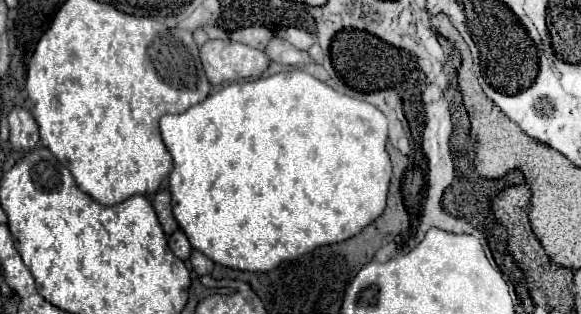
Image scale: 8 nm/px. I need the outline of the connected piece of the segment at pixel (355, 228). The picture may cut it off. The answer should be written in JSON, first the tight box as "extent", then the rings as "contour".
{"extent":[161,69,391,271],"contour":[[[289,69],[275,73],[271,77],[261,77],[255,81],[237,81],[229,83],[223,89],[211,93],[205,101],[189,107],[185,113],[179,115],[163,115],[161,117],[161,137],[165,141],[167,151],[173,157],[173,171],[169,175],[169,191],[171,191],[171,205],[173,215],[179,227],[187,233],[191,245],[205,253],[211,261],[221,263],[225,267],[241,269],[241,271],[271,271],[283,261],[297,259],[311,249],[345,241],[357,235],[361,229],[371,225],[385,209],[389,179],[391,179],[391,161],[387,155],[387,117],[371,103],[359,101],[349,95],[341,95],[317,77],[301,71]]]}

